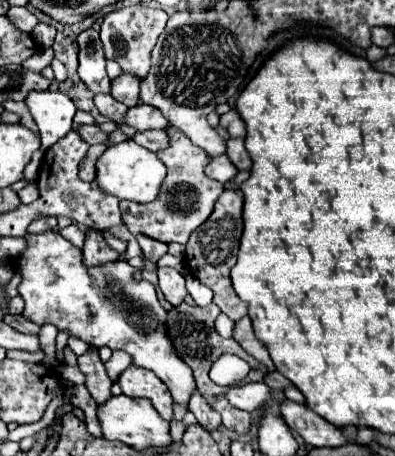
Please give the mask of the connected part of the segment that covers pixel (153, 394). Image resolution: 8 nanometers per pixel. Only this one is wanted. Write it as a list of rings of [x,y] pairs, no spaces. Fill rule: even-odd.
[[[128,367],[122,375],[120,375],[120,387],[124,391],[126,397],[134,397],[134,399],[140,399],[140,397],[146,397],[152,401],[152,405],[156,407],[156,411],[166,419],[170,421],[172,419],[172,395],[168,393],[168,387],[154,375],[154,373],[148,373],[146,369],[132,369]]]

